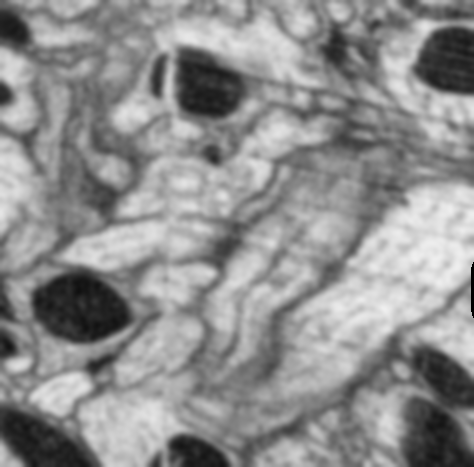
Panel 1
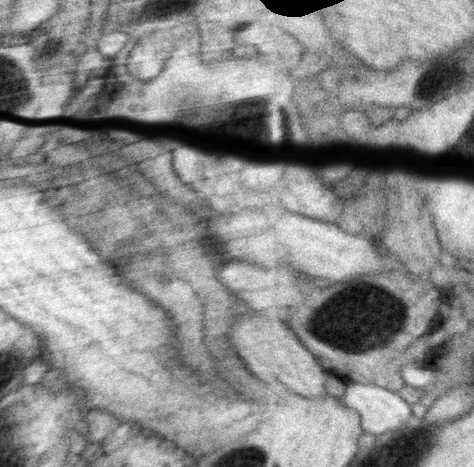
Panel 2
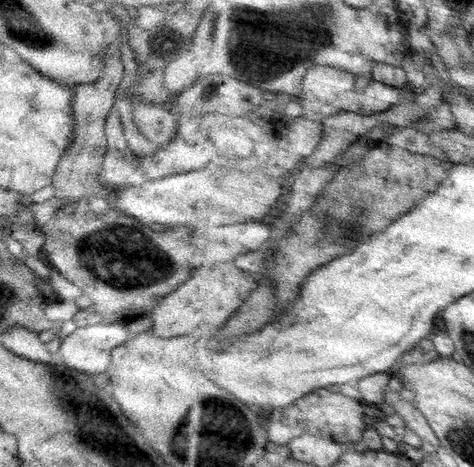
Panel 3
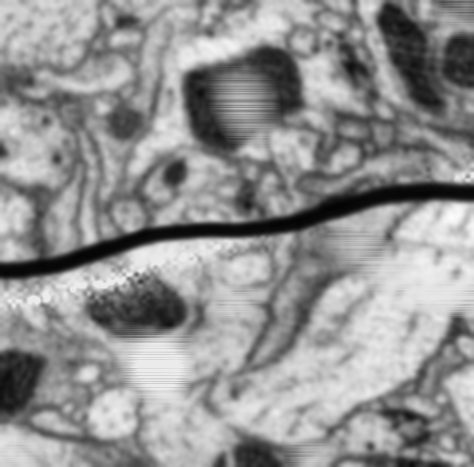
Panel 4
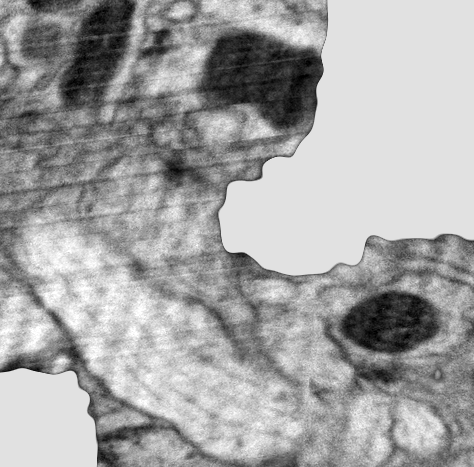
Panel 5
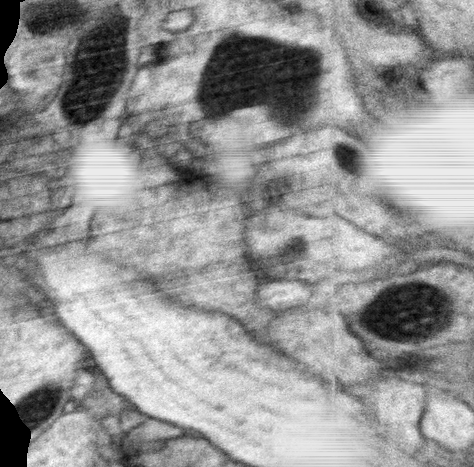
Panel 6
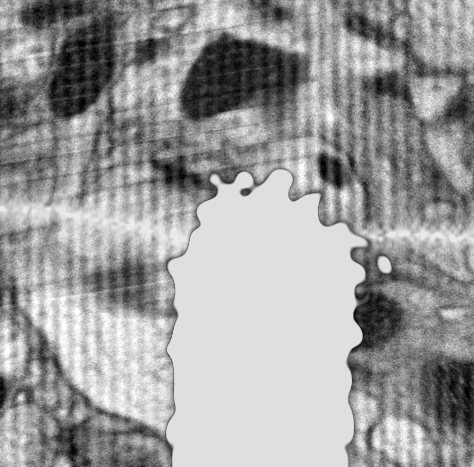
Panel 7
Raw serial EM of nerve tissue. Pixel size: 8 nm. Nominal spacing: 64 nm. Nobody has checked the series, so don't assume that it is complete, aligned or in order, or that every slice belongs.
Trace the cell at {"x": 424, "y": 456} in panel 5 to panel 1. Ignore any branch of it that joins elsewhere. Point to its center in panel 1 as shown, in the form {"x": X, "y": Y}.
{"x": 58, "y": 397}

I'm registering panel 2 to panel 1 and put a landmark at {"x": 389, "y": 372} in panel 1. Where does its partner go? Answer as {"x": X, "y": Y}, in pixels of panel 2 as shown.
{"x": 49, "y": 374}

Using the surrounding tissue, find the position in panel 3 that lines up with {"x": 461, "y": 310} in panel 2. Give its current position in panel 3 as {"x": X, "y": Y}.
{"x": 20, "y": 242}

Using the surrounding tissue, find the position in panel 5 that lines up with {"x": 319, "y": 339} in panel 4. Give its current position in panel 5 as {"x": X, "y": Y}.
{"x": 210, "y": 354}

